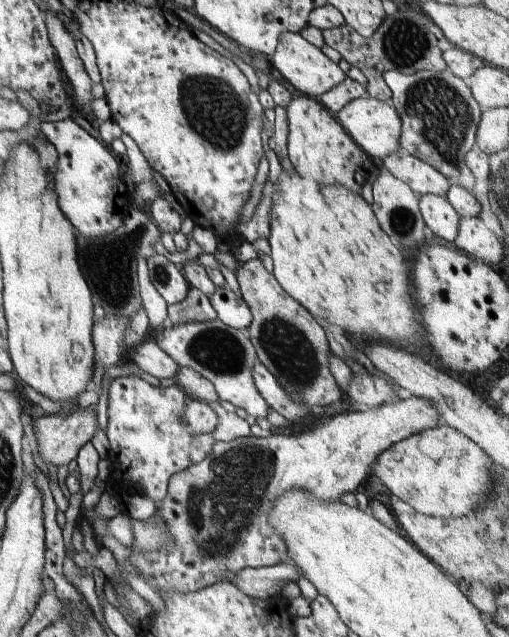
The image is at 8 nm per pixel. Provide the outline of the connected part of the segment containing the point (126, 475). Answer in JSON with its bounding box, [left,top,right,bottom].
[104,376,216,506]

